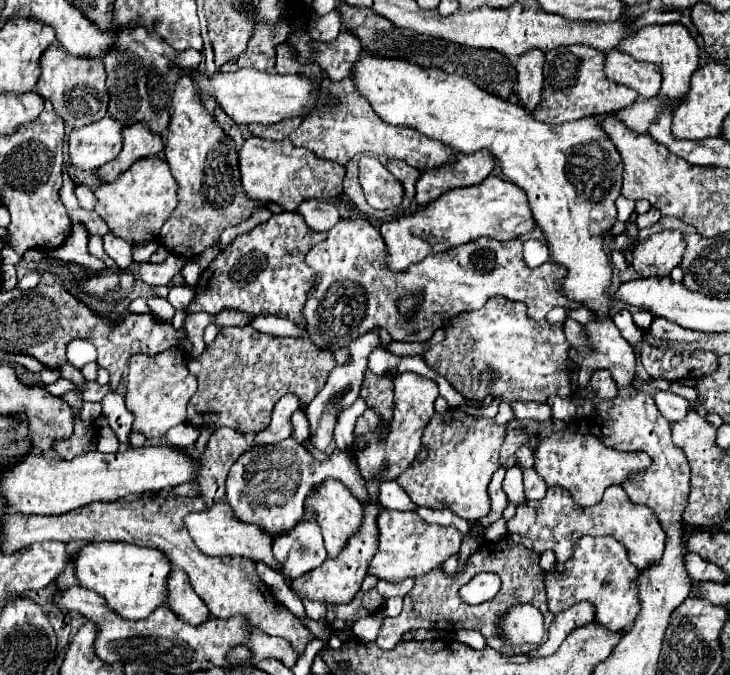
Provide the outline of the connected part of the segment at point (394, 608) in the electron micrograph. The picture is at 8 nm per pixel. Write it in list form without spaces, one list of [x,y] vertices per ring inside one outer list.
[[[392,597],[386,599],[382,612],[387,617],[396,617],[400,614],[403,607],[403,599],[400,597]]]

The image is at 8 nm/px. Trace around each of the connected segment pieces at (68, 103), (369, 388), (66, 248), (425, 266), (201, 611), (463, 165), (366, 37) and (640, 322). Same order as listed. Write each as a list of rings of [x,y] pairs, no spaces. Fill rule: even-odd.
[[[52,44],[42,56],[42,76],[36,84],[38,94],[50,100],[60,114],[60,118],[70,128],[80,128],[84,124],[98,122],[108,112],[108,92],[106,92],[106,70],[102,60],[78,58],[68,54],[60,44]],[[70,96],[70,100],[68,100]]]
[[[364,372],[364,382],[360,386],[360,398],[366,400],[368,408],[372,408],[380,418],[382,426],[392,420],[392,408],[394,408],[394,376],[378,376],[374,372]]]
[[[74,224],[68,240],[62,244],[62,248],[52,250],[50,256],[64,260],[64,262],[82,264],[82,266],[92,268],[92,270],[104,268],[102,260],[96,260],[94,256],[90,256],[90,252],[88,252],[88,230],[82,230],[82,224]]]
[[[362,216],[342,218],[324,242],[318,242],[308,252],[308,266],[316,270],[316,286],[308,294],[304,308],[306,330],[310,340],[320,348],[344,348],[358,336],[380,326],[400,342],[426,342],[442,326],[444,320],[458,316],[460,312],[480,310],[490,296],[504,296],[508,300],[524,302],[528,316],[544,320],[554,308],[576,308],[580,304],[562,298],[554,288],[564,278],[564,268],[546,262],[532,270],[522,258],[522,240],[494,240],[478,238],[456,246],[448,252],[426,256],[422,262],[408,266],[402,272],[386,268],[386,242],[382,234]],[[420,294],[422,302],[412,318],[402,318],[396,310],[396,302],[402,296]]]
[[[180,568],[172,570],[172,576],[168,578],[168,588],[170,588],[168,606],[178,616],[184,616],[184,620],[188,620],[188,624],[196,624],[196,626],[208,620],[210,610],[202,602],[202,598],[194,592],[194,588],[190,586],[188,574],[184,570],[180,570]]]
[[[478,150],[474,154],[458,154],[454,164],[444,164],[432,170],[424,170],[416,184],[416,200],[418,206],[426,206],[436,196],[448,192],[448,188],[458,186],[474,186],[482,182],[496,166],[496,158],[492,152]]]
[[[342,4],[342,6],[338,6],[338,10],[342,12],[344,28],[352,28],[352,32],[356,32],[356,36],[360,36],[362,48],[366,48],[374,54],[390,56],[390,58],[402,58],[402,60],[408,60],[408,62],[418,62],[422,66],[432,66],[434,64],[436,68],[442,68],[450,74],[456,72],[460,76],[466,76],[476,86],[480,86],[486,92],[492,92],[500,98],[508,100],[510,96],[514,96],[516,68],[500,52],[488,52],[484,48],[464,48],[460,44],[448,44],[446,40],[440,40],[440,38],[428,38],[428,36],[416,34],[412,30],[402,30],[402,28],[396,28],[390,20],[374,14],[368,8],[354,8],[354,6]]]
[[[638,310],[638,312],[634,312],[632,318],[634,318],[634,324],[636,324],[638,328],[642,328],[642,330],[648,330],[650,324],[652,324],[652,314],[646,312],[646,310]]]

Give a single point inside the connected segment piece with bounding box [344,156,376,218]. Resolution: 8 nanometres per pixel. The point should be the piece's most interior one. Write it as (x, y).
(352, 189)

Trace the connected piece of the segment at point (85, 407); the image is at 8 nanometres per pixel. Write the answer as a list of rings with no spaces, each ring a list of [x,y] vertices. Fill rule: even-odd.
[[[84,401],[82,404],[80,417],[82,420],[82,424],[86,426],[90,426],[94,422],[93,418],[97,418],[102,410],[102,406],[100,402],[87,402]]]

